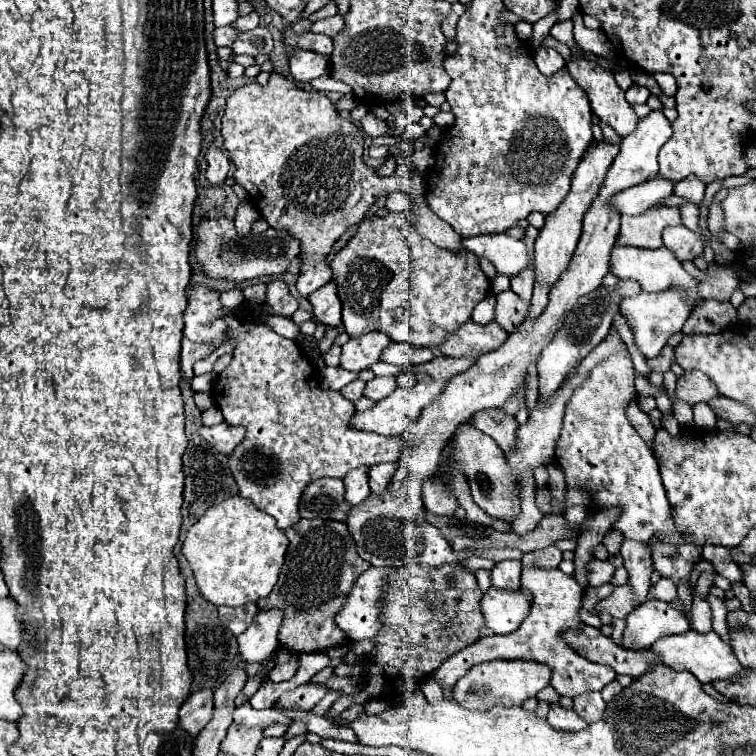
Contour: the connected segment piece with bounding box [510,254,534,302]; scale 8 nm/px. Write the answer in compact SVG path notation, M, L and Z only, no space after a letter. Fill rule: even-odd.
M530 254L530 266L526 270L522 270L522 274L516 274L514 278L510 278L510 288L526 302L530 302L532 298L532 286L534 286L534 256Z

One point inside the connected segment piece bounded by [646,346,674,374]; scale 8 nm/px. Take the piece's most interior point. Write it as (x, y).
(661, 364)

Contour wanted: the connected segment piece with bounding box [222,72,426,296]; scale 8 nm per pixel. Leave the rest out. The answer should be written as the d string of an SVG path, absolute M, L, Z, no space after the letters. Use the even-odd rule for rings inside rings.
M272 72L266 86L258 82L238 88L226 102L226 112L222 116L222 138L224 148L230 154L230 160L236 166L234 180L246 188L250 202L270 224L270 228L286 230L290 236L300 242L300 272L296 288L302 296L312 294L320 286L332 280L332 270L326 262L326 256L332 244L354 224L358 224L366 210L376 202L380 194L394 190L404 190L406 194L424 194L426 182L416 180L418 172L408 172L406 176L380 178L372 168L362 160L364 154L364 134L360 128L342 118L336 104L320 92L304 92L292 80L286 80L282 74Z

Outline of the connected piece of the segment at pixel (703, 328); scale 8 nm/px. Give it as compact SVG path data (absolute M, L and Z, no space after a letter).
M706 300L698 304L686 324L682 334L718 334L736 322L736 308L730 302Z

